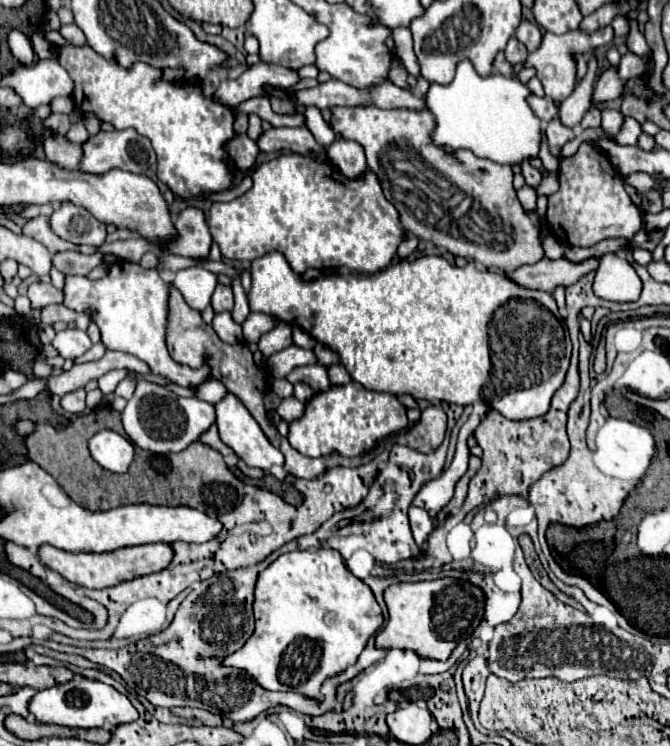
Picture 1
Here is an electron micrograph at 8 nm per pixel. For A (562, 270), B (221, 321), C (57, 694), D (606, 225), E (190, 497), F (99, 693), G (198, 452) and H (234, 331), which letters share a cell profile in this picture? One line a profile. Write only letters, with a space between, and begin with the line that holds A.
A
B H
C F
D
E G

